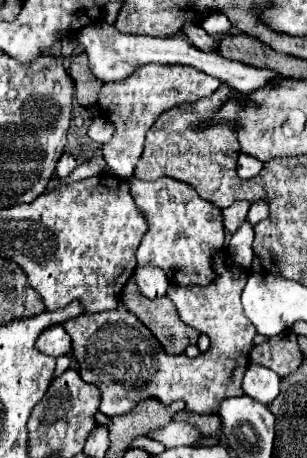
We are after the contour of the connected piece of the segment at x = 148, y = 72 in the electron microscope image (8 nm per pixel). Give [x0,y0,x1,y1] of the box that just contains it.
[98,64,222,178]

